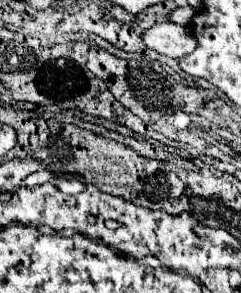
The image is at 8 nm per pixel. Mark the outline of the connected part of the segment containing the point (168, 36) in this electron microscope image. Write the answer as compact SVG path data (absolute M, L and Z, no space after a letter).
M176 23L154 25L144 33L144 43L154 51L174 59L180 59L184 53L192 53L192 49L196 49L196 37L192 37L184 25Z

